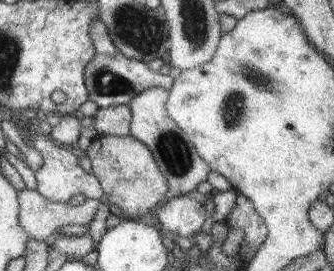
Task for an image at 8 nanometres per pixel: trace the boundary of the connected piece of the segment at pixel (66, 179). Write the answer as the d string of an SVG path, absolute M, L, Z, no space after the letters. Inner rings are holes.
M21 127L25 135L32 140L32 148L42 156L43 164L40 169L34 171L36 178L37 193L40 193L46 200L58 203L67 203L67 201L76 194L89 197L100 197L103 195L99 182L92 174L83 171L77 163L77 157L70 152L62 149L58 143L52 143L47 136L26 127Z

